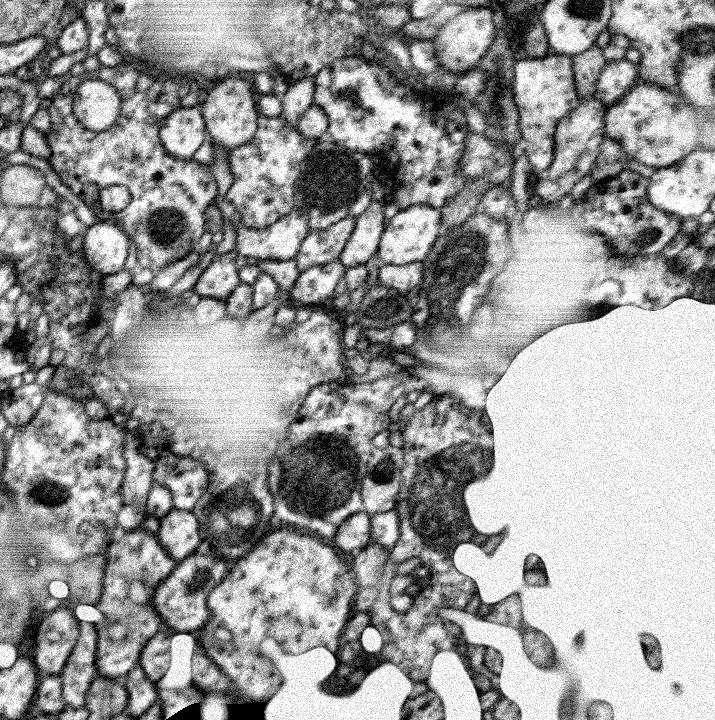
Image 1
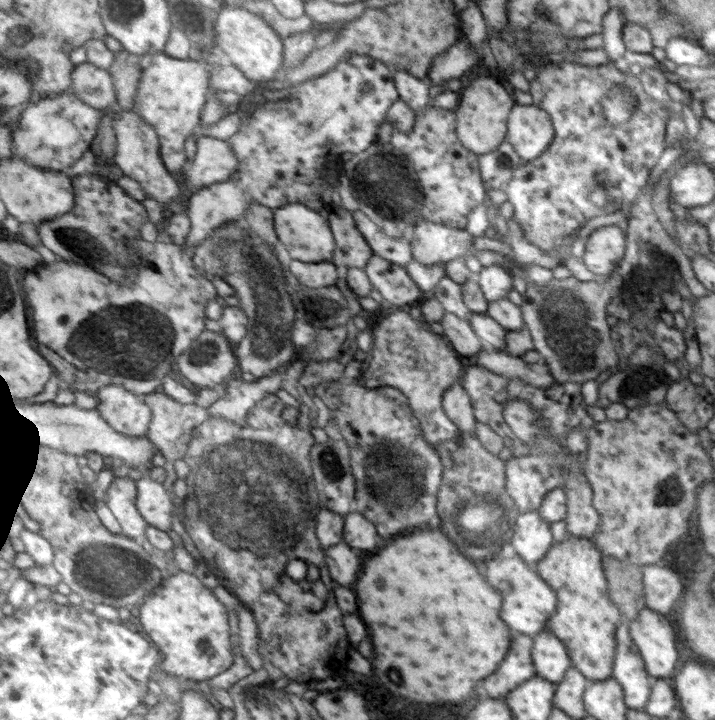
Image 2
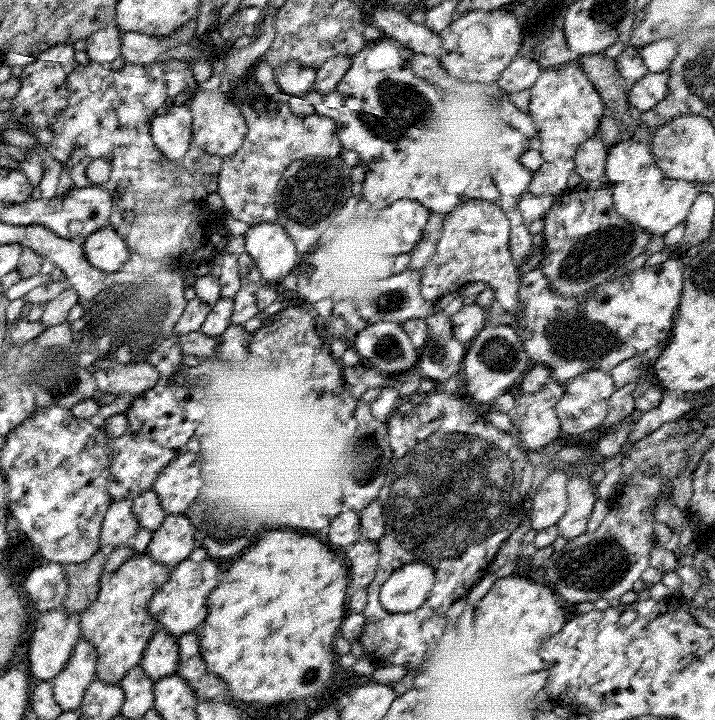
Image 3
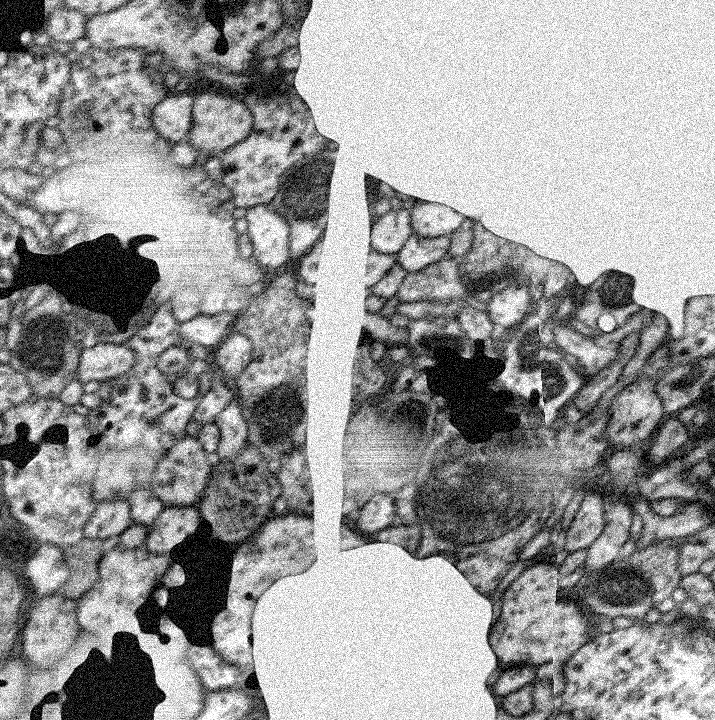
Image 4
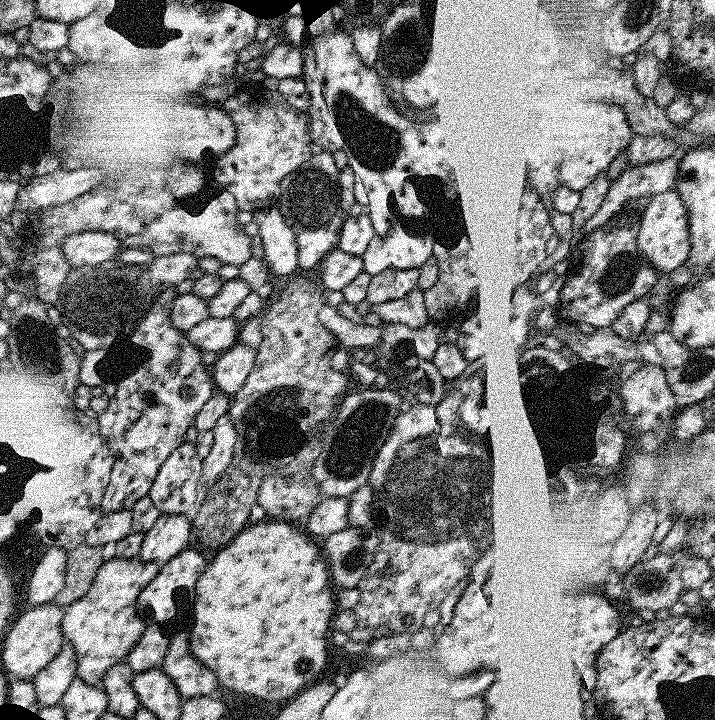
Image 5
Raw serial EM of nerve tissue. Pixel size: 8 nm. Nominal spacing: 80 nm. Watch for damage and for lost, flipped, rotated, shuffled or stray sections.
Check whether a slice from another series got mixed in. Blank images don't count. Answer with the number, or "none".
none

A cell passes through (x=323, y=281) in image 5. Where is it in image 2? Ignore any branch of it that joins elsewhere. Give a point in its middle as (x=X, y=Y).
(x=394, y=282)

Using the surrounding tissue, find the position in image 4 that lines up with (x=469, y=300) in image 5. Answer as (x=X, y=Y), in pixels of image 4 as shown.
(x=502, y=267)

